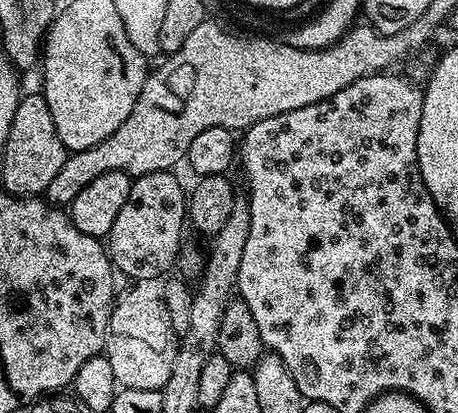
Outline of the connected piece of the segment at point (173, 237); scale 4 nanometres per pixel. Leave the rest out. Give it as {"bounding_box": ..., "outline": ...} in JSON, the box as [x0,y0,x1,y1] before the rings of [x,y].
{"bounding_box":[106,170,186,281],"outline":[[[169,170],[135,177],[130,194],[126,194],[126,203],[118,210],[114,226],[110,226],[106,237],[108,258],[113,269],[119,275],[121,272],[129,276],[129,281],[161,279],[177,267],[184,224],[186,228],[186,188],[180,185],[176,174]]]}

